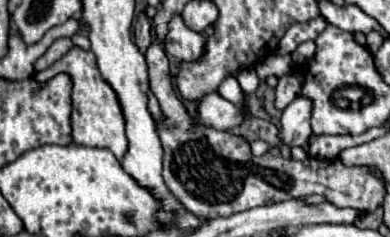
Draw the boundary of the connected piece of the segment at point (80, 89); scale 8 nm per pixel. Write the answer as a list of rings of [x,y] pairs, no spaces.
[[[74,46],[66,56],[62,56],[58,62],[54,62],[50,68],[36,72],[34,80],[40,84],[46,84],[50,78],[56,74],[68,74],[72,82],[72,114],[70,114],[70,124],[72,124],[72,140],[74,144],[80,146],[96,146],[96,148],[108,148],[118,160],[126,152],[126,134],[124,134],[124,118],[122,110],[118,104],[118,98],[114,90],[102,80],[96,58],[92,52],[86,52],[78,46]]]

